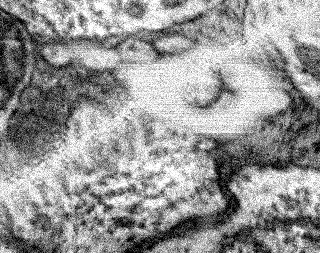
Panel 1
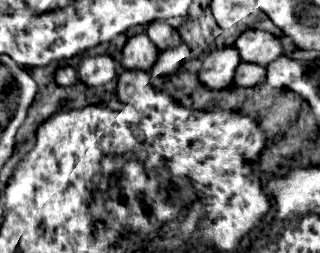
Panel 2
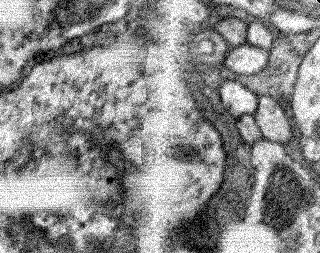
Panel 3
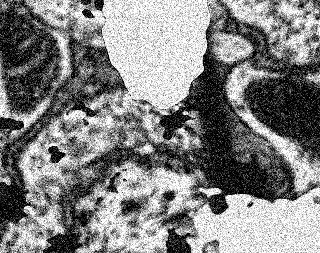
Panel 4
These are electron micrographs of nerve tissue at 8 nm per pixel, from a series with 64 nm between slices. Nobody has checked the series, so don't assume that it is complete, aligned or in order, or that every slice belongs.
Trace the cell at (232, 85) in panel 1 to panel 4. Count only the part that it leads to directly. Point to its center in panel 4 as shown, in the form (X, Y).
(228, 48)

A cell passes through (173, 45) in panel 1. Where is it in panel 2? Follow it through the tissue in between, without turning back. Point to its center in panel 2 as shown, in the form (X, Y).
(163, 35)

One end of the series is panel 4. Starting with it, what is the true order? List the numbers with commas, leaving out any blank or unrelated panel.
4, 3, 2, 1

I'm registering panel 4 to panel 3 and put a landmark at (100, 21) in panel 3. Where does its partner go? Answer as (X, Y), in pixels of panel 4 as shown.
(58, 92)

